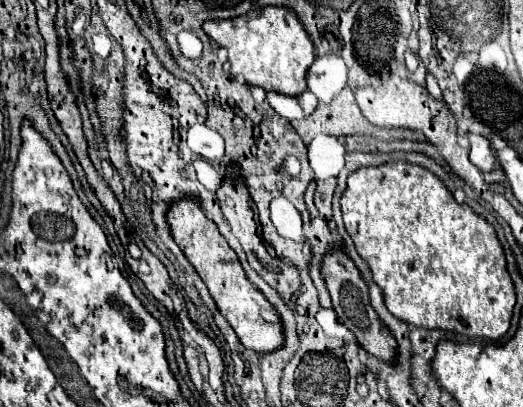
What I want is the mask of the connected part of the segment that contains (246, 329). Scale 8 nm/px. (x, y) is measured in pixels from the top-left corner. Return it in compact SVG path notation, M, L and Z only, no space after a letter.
M180 196L168 206L166 220L174 242L180 246L188 262L202 276L208 286L218 312L228 320L228 324L238 334L240 342L254 352L270 352L282 346L282 326L272 308L272 304L262 296L262 292L246 278L236 252L218 232L216 224L204 214L204 210L194 202L192 196Z

